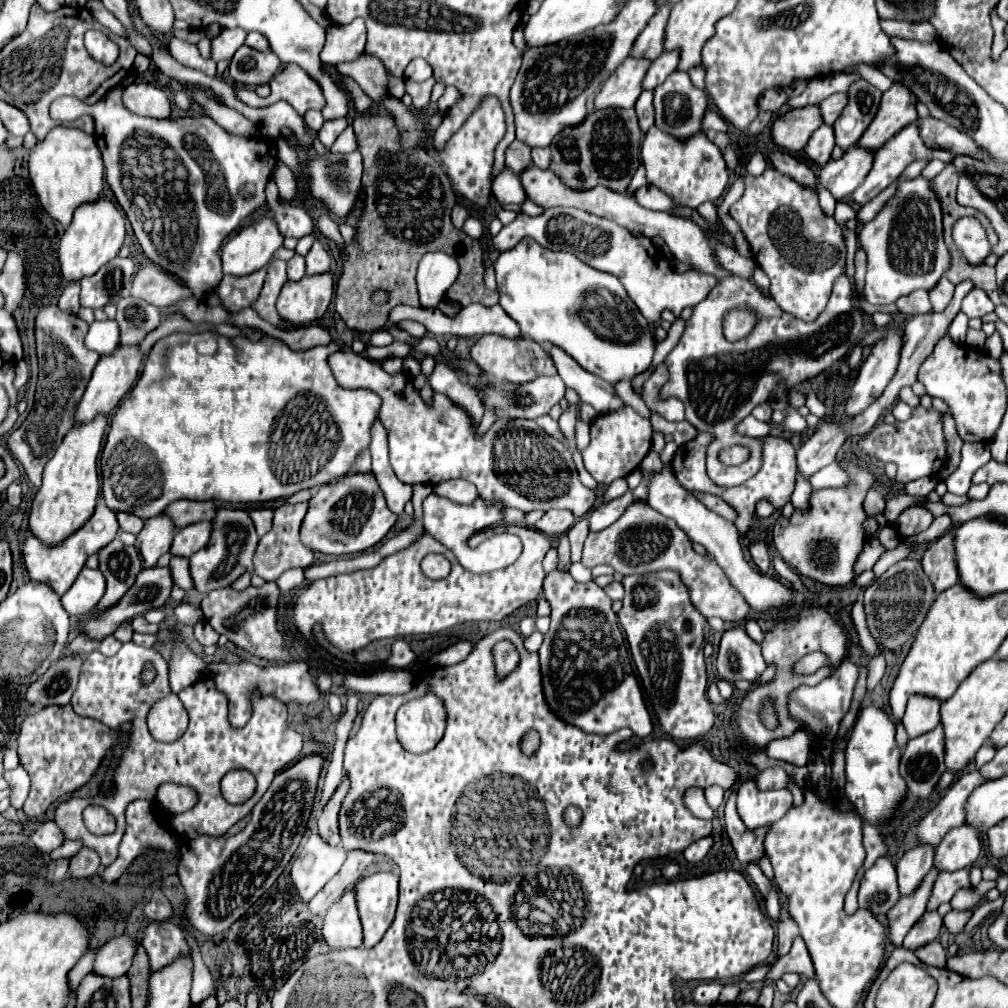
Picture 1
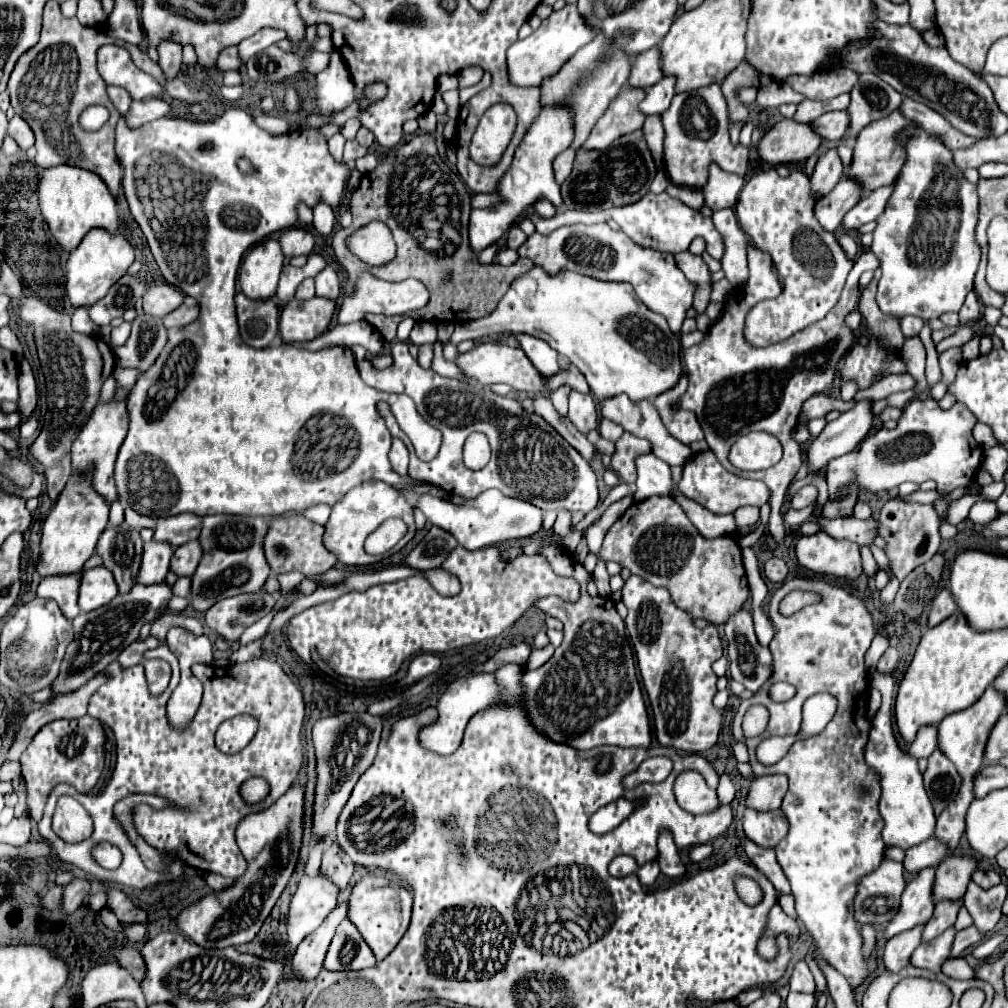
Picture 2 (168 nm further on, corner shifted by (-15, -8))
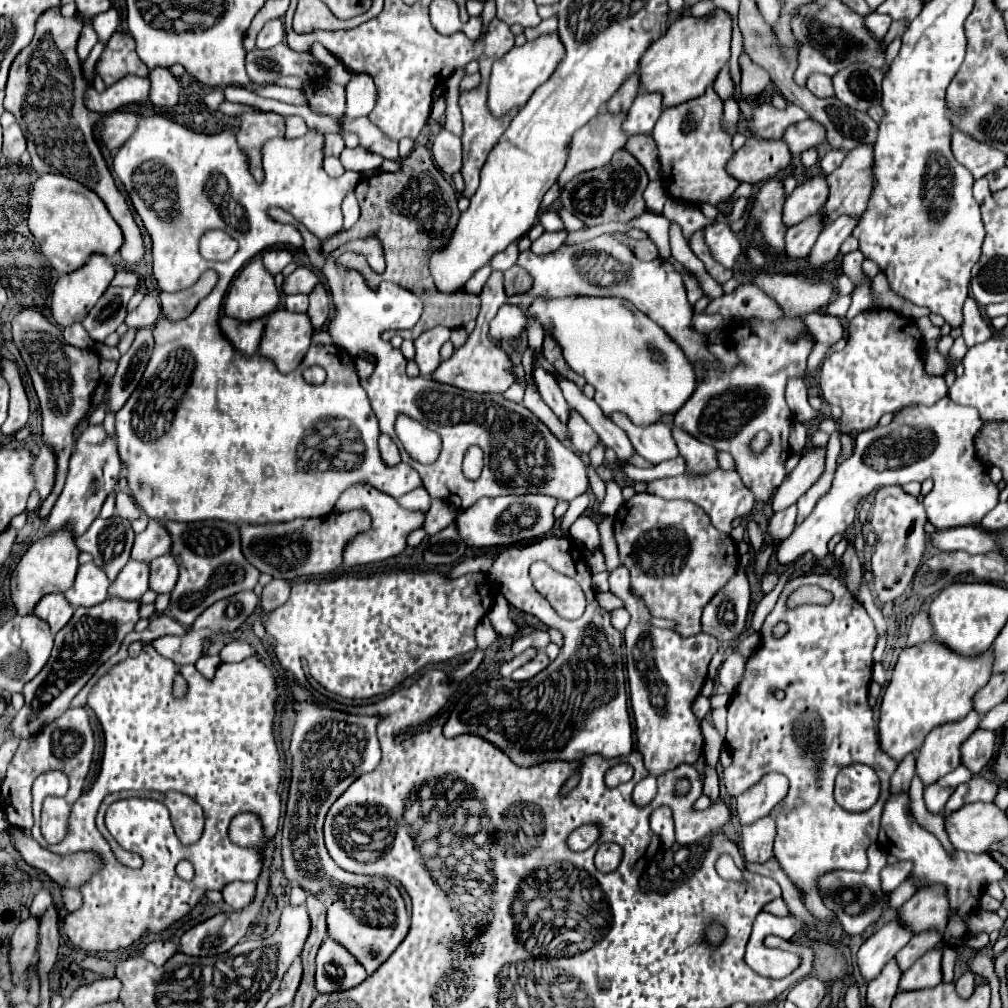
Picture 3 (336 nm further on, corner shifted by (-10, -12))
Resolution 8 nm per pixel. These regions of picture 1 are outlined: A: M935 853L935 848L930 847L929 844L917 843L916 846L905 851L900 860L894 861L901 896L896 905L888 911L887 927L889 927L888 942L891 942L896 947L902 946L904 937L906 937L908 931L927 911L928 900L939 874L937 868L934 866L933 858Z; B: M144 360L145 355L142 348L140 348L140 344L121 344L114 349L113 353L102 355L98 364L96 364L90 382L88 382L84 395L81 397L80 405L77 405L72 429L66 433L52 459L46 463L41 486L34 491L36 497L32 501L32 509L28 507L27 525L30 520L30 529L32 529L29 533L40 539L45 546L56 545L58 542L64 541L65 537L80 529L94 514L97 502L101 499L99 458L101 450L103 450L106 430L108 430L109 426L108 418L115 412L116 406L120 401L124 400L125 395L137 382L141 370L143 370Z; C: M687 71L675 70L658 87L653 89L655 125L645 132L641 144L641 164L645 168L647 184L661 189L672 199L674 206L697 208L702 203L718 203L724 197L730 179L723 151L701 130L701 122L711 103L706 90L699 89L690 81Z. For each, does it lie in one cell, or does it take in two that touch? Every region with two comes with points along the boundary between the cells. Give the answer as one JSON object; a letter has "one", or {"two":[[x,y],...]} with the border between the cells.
{"A":{"two":[[933,865],[909,895],[901,896]]},"B":{"two":[[107,418],[99,414],[85,423],[74,423]]},"C":{"two":[[655,123],[657,127],[678,137],[688,137],[700,130]]}}

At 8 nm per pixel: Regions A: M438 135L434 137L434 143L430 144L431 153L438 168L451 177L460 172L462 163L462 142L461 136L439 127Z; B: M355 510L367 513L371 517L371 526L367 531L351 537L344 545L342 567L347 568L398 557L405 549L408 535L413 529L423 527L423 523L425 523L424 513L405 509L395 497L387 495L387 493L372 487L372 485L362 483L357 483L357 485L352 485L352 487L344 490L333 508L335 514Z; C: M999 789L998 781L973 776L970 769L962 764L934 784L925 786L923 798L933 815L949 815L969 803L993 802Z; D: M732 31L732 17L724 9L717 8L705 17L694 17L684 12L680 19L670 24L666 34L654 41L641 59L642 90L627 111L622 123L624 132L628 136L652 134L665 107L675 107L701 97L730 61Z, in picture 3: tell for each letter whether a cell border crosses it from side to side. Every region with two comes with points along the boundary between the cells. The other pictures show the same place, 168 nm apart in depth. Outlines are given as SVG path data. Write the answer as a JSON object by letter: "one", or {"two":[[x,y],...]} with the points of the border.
{"A":"one","B":"one","C":{"two":[[972,775],[968,782],[962,782],[953,791],[943,806],[942,811],[944,813]]},"D":{"two":[[642,89],[658,91],[662,95],[664,107]]}}

